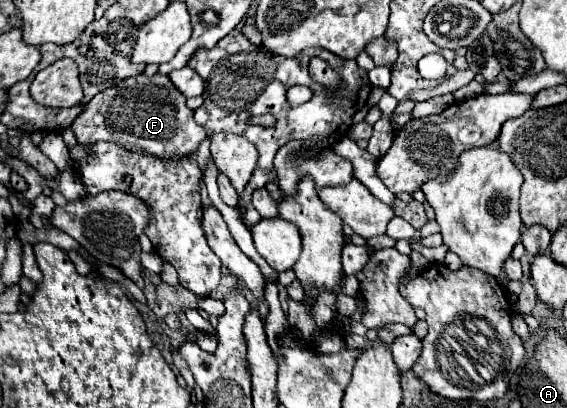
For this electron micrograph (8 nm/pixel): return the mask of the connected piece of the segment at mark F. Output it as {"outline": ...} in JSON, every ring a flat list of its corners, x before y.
{"outline":[[160,73,154,77,128,77,120,81,120,85,98,93,90,103,82,105,82,113,72,123,72,131,84,149,92,149,96,141,110,141,128,151,168,159,194,155,208,137,208,131,194,123,194,113,186,107,186,97]]}

